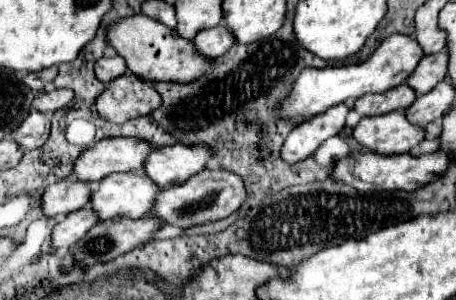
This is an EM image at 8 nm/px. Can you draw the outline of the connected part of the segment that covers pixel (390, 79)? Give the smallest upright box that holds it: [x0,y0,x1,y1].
[277,33,423,117]

